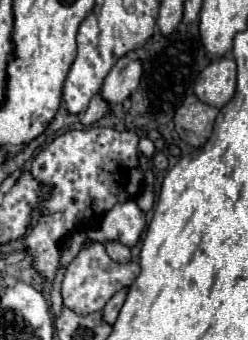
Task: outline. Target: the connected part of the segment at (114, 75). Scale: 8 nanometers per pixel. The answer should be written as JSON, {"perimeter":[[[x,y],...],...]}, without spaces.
{"perimeter":[[[127,55],[121,57],[105,77],[105,83],[101,89],[103,99],[109,101],[111,105],[125,101],[137,89],[141,75],[143,75],[141,59],[131,59]]]}

